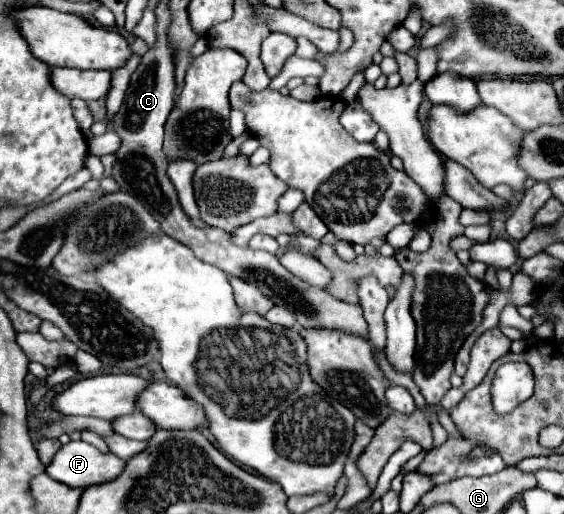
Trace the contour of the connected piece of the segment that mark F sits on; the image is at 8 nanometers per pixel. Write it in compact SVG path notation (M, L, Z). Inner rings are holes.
M84 440L64 444L46 466L46 474L72 488L86 488L116 478L124 468L124 460L114 454L102 454Z

